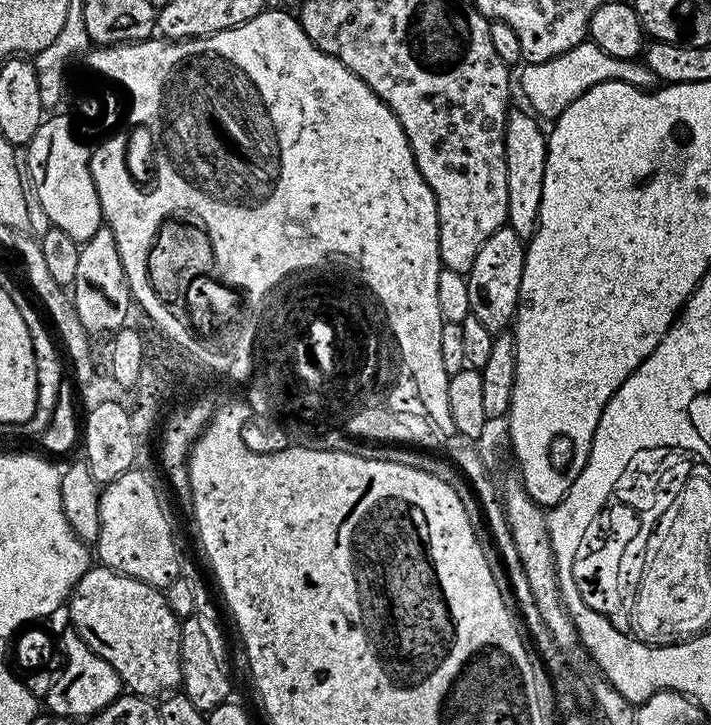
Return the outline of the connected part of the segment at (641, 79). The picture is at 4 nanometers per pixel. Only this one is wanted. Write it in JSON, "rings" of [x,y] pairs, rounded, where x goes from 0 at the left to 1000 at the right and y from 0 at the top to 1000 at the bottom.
{"rings":[[[831,58],[807,63],[802,69],[796,69],[796,74],[790,74],[785,80],[774,80],[761,88],[738,87],[731,97],[730,126],[731,121],[737,126],[737,132],[743,137],[744,143],[741,148],[759,163],[788,160],[790,152],[796,152],[796,146],[802,146],[802,141],[807,141],[819,130],[824,130],[824,124],[830,124],[847,113],[873,110],[882,116],[890,116],[893,121],[907,124],[916,123],[924,114],[923,103],[903,86],[871,83],[852,74],[852,69],[847,69]]]}

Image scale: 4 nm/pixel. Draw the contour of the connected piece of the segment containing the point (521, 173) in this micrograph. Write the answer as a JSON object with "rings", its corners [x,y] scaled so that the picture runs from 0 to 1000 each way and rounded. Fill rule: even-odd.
{"rings":[[[716,153],[714,166],[709,170],[709,206],[712,207],[712,284],[714,286],[713,313],[729,323],[738,334],[748,330],[759,305],[762,290],[762,251],[768,246],[768,218],[771,217],[771,189],[767,178],[759,178],[761,167],[747,153]]]}

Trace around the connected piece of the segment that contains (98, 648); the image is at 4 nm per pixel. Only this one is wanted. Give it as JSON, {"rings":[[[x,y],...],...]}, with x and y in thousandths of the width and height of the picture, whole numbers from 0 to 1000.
{"rings":[[[135,778],[125,782],[101,812],[93,836],[94,844],[103,870],[107,870],[139,906],[160,920],[170,942],[187,959],[217,963],[222,956],[238,956],[255,945],[255,857],[239,840],[235,821],[226,812],[186,794],[162,789],[155,782]]]}

